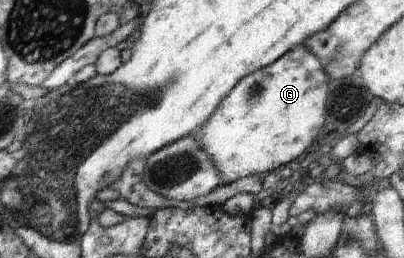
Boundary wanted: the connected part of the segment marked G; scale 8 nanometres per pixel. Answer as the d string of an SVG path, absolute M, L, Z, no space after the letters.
M303 45L289 49L283 56L271 64L260 68L259 71L245 76L229 96L225 96L225 104L213 112L207 122L201 124L195 132L195 140L213 160L217 172L220 172L221 184L235 182L243 176L261 174L261 172L275 171L287 165L297 156L301 156L315 140L327 108L327 86L329 78L323 72L318 58Z

